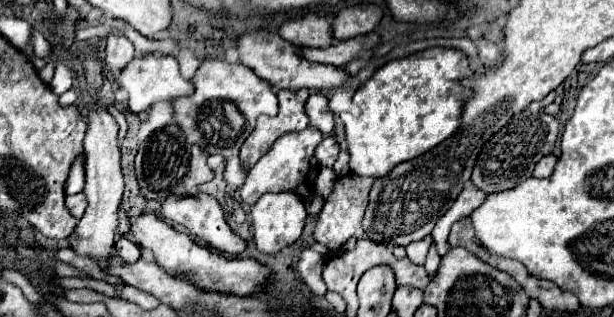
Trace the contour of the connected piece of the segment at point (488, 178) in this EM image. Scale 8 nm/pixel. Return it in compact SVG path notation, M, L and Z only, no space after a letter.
M528 109L520 111L510 119L510 125L502 127L494 133L486 147L482 147L474 169L472 169L472 183L484 193L498 193L516 187L518 183L532 177L536 163L554 151L554 143L558 137L558 121L546 113L530 113Z

